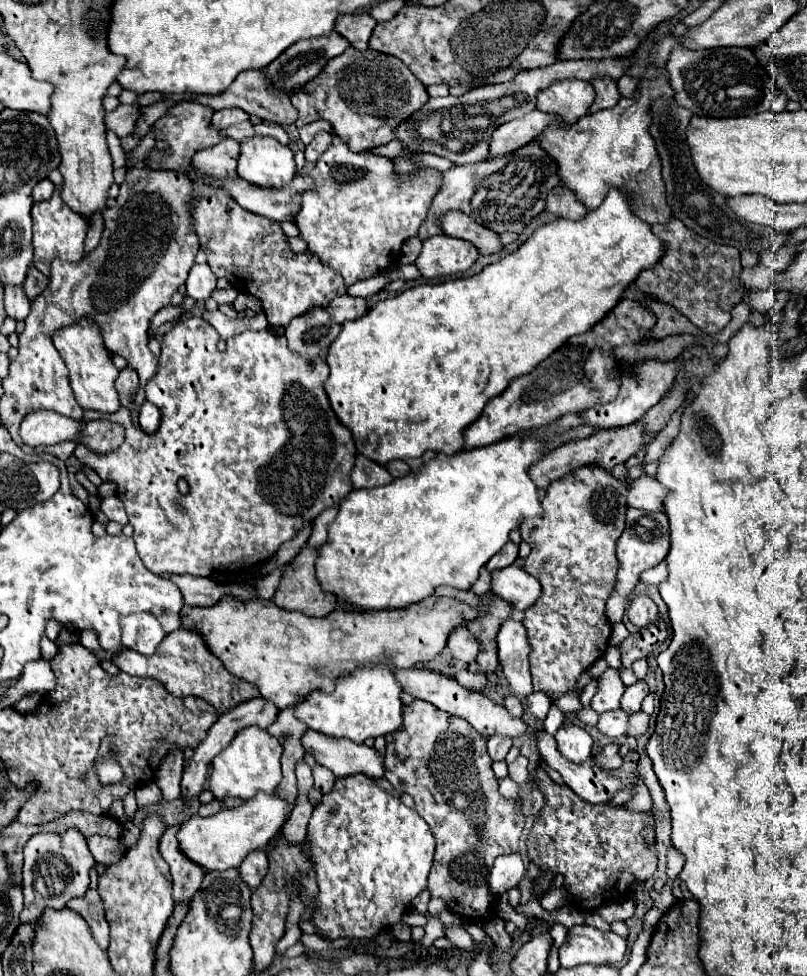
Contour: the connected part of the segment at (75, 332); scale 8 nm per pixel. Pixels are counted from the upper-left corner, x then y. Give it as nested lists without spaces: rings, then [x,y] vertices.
[[[90,318],[76,320],[72,326],[56,330],[52,336],[56,350],[68,366],[70,388],[74,390],[74,398],[82,408],[98,410],[98,412],[116,412],[120,408],[118,392],[114,388],[114,380],[118,378],[118,368],[110,362],[110,354],[102,344],[102,336],[98,326]]]

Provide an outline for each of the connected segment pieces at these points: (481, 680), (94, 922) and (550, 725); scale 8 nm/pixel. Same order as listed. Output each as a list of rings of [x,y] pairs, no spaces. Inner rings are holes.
[[[468,670],[458,672],[456,680],[458,680],[458,684],[462,684],[464,688],[474,690],[474,692],[482,692],[484,686],[486,686],[486,676],[484,674],[474,674],[474,672],[468,672]]]
[[[88,890],[84,896],[74,898],[68,902],[68,908],[72,908],[74,912],[78,912],[90,926],[92,938],[98,942],[100,948],[108,948],[108,922],[104,918],[104,908],[102,908],[102,900],[98,896],[96,890]]]
[[[552,700],[552,706],[550,706],[548,716],[546,716],[546,720],[544,720],[544,728],[546,728],[546,732],[554,734],[554,732],[558,730],[558,726],[562,724],[562,720],[564,720],[564,712],[562,712],[562,710],[554,704],[554,700]]]

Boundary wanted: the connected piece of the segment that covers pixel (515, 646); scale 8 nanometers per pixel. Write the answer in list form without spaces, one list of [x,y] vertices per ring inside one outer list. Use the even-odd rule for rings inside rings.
[[[506,620],[498,632],[498,658],[506,680],[516,696],[526,698],[532,694],[532,678],[528,672],[530,642],[522,622]]]

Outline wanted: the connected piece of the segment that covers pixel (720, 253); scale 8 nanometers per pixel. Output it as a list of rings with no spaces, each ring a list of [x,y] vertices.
[[[672,218],[666,226],[654,224],[652,232],[666,244],[666,252],[654,268],[644,270],[644,288],[650,288],[650,294],[658,294],[658,300],[674,304],[702,332],[720,332],[730,322],[730,310],[746,292],[740,282],[740,252],[698,236],[678,218]]]

